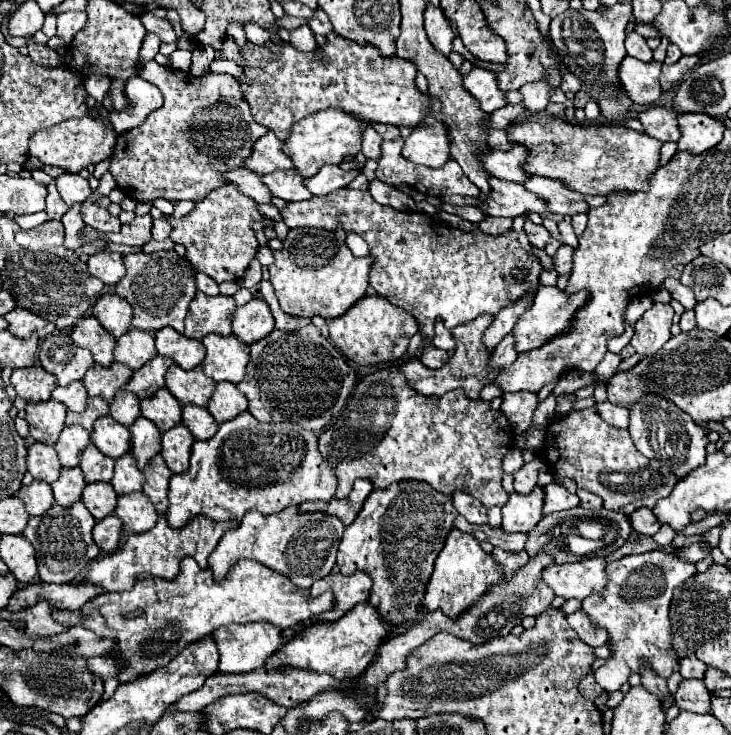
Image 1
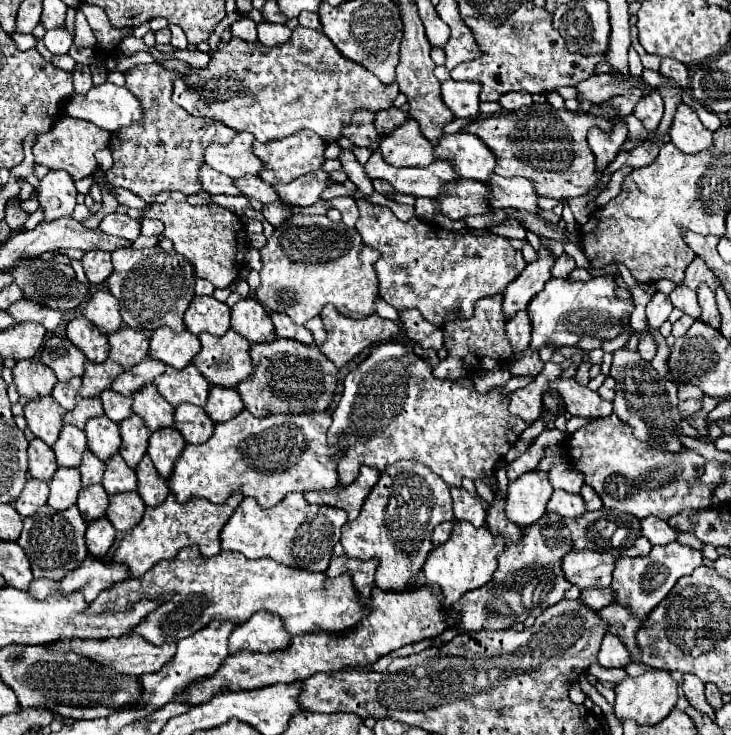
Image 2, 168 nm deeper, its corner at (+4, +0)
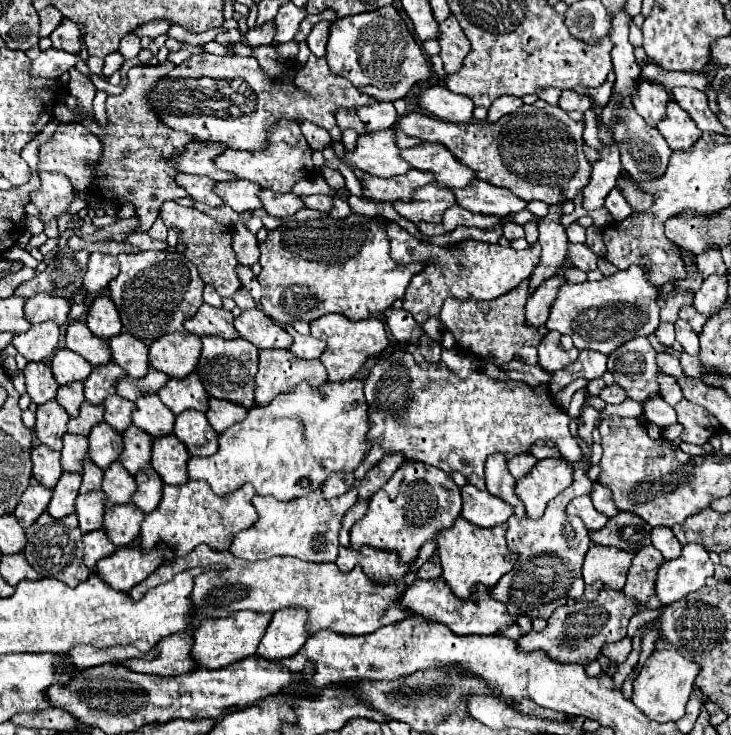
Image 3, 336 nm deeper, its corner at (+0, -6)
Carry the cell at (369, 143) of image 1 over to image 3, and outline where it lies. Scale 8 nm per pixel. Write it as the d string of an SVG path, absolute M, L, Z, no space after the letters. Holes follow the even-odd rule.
M339 109L335 113L335 121L337 121L337 127L343 131L343 129L355 129L359 135L365 131L365 125L363 121L357 117L355 111L347 111L347 109Z

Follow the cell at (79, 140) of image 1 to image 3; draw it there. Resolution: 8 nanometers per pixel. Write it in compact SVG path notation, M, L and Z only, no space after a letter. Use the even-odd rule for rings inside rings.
M61 123L53 137L39 147L39 171L49 171L49 173L63 173L69 177L73 189L87 191L91 183L91 169L87 163L95 163L101 153L101 143L99 139L83 125L79 123Z

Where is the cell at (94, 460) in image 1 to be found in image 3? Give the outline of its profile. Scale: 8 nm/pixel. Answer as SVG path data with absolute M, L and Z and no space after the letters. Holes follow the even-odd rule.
M87 457L85 459L85 469L83 469L83 483L81 483L81 493L91 493L101 489L101 479L103 471Z

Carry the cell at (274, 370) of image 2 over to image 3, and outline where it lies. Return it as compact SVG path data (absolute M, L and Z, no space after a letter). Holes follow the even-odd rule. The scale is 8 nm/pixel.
M261 351L259 371L255 377L255 403L267 405L277 395L291 391L297 383L307 381L313 387L327 383L327 371L321 361L295 359L291 351Z

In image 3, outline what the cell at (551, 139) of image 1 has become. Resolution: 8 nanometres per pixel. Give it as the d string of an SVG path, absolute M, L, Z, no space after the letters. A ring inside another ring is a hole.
M537 99L533 105L519 107L519 111L501 117L497 123L471 121L471 123L455 125L455 123L433 119L425 113L409 113L399 119L399 125L409 137L445 145L465 167L473 169L477 179L487 181L495 187L509 189L513 195L517 195L523 201L537 199L547 205L563 203L567 199L573 199L579 191L583 191L583 187L591 177L591 165L587 163L583 153L583 123L569 119L569 115L563 109L549 105L541 99Z

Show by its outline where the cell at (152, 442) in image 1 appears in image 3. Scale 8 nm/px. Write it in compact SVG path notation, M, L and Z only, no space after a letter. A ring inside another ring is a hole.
M135 425L127 427L127 431L123 433L123 453L119 461L129 471L129 475L137 475L143 467L149 467L151 441L153 439Z

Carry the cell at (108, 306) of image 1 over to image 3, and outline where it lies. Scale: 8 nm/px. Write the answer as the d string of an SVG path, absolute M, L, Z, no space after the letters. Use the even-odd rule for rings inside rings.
M101 295L91 301L89 313L87 313L87 327L95 337L101 337L101 339L111 339L119 335L121 319L115 303L109 297Z

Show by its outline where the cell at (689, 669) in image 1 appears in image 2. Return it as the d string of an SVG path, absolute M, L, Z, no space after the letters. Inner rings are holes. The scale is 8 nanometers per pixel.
M685 673L683 675L683 693L685 697L689 699L689 703L699 709L701 713L707 713L711 719L715 719L715 709L707 703L705 699L705 693L703 693L703 681L699 681L699 677L691 675L691 673Z

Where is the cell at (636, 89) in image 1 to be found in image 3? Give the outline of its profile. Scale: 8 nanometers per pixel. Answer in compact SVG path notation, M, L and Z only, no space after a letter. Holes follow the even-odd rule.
M563 91L559 97L559 107L563 111L587 111L591 109L591 99L587 95L579 95L575 91Z

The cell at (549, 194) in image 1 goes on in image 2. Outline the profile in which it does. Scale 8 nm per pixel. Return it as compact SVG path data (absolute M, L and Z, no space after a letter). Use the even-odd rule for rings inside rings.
M493 175L489 181L491 187L491 199L489 203L493 207L511 207L521 209L529 213L539 211L539 193L535 193L535 187L525 177L499 177Z

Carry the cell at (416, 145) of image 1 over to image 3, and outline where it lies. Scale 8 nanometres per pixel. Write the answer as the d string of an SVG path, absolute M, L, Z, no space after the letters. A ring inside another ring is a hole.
M393 129L377 131L371 135L361 135L357 139L355 151L351 153L345 151L345 161L349 161L349 167L361 169L377 177L403 175L411 169L399 157L399 147L395 145Z

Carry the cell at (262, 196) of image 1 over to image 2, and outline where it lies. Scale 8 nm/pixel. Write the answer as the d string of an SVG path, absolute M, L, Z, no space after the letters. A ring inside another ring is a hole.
M203 165L201 173L199 173L199 179L203 183L203 189L209 195L217 195L217 193L223 193L223 195L243 195L243 193L239 193L239 189L235 189L235 181L231 177L215 173L215 169L211 169L209 165Z

